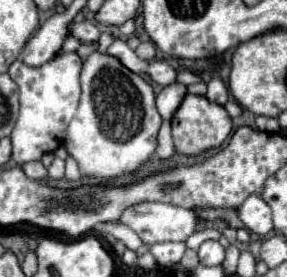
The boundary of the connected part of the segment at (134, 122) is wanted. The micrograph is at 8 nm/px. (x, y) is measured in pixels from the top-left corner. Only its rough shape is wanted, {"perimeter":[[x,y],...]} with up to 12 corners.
{"perimeter":[[92,52],[64,138],[84,176],[114,178],[156,150],[152,86]]}

